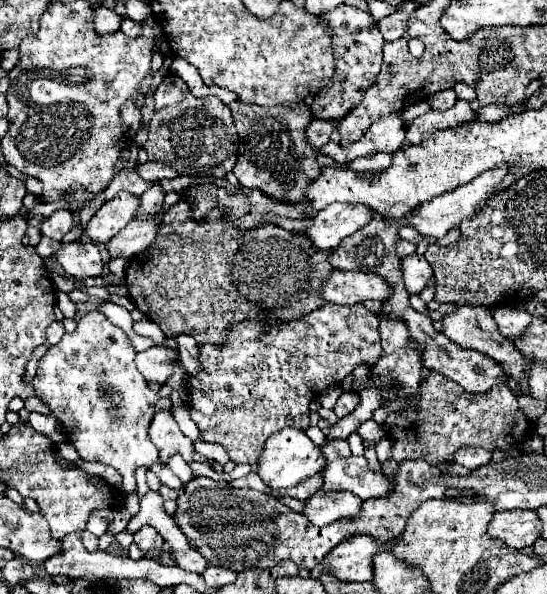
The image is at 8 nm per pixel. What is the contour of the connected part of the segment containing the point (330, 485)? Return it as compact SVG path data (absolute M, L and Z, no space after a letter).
M347 457L335 459L323 469L323 487L321 491L351 491L357 497L385 497L393 491L393 485L385 479L385 475L369 469L363 457Z

